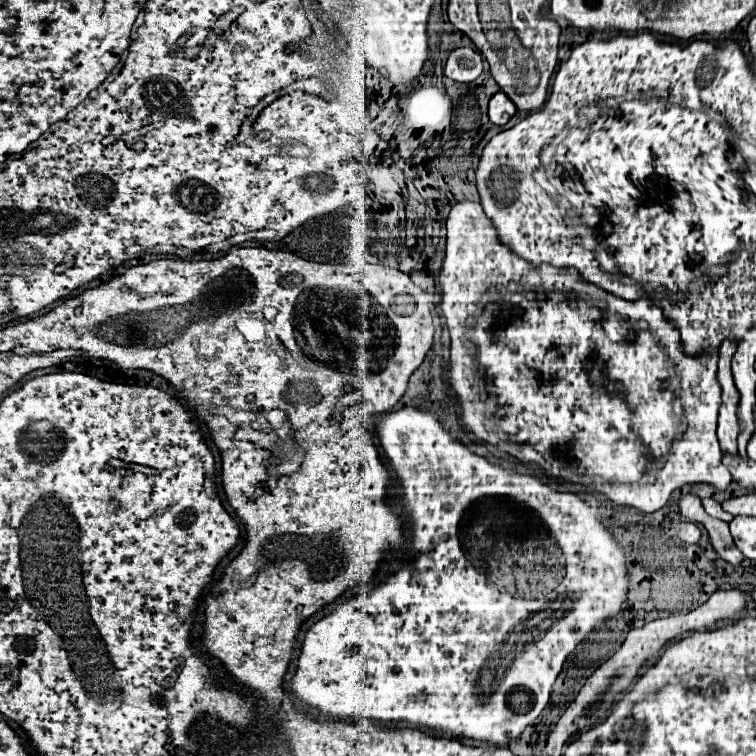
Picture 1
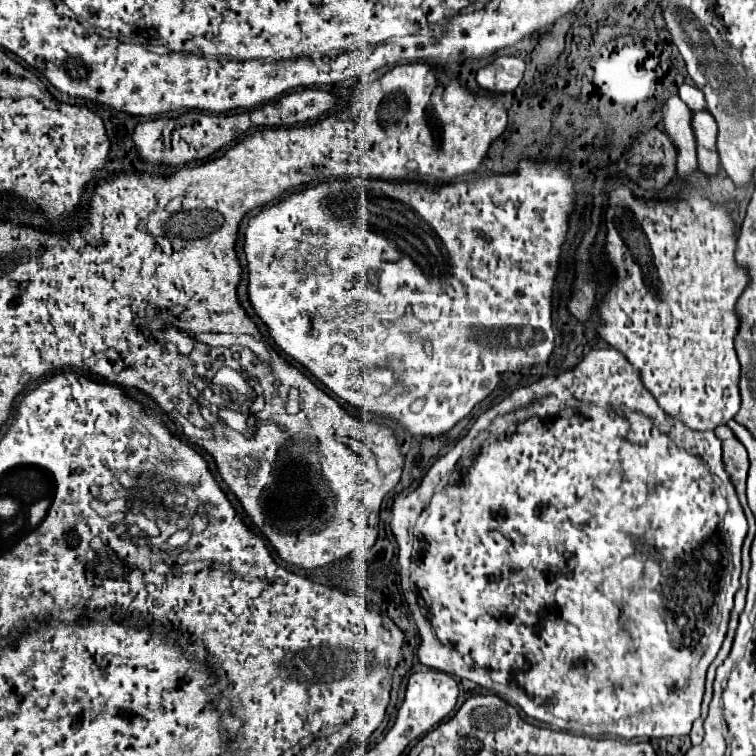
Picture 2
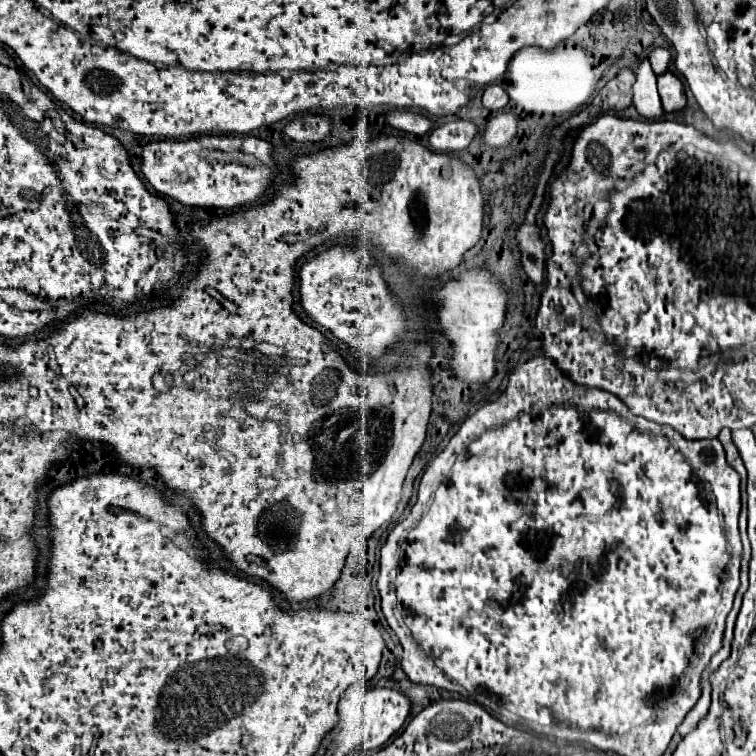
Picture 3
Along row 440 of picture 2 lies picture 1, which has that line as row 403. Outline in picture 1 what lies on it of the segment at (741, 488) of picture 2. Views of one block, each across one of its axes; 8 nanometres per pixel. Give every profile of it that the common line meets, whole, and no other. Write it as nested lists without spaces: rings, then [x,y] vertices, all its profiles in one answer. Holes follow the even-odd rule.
[[[724,340],[720,346],[720,360],[718,360],[718,382],[722,386],[722,404],[718,414],[718,440],[720,448],[726,454],[738,454],[736,438],[740,434],[740,418],[738,418],[738,402],[740,392],[734,384],[730,360],[736,352],[736,342]]]

